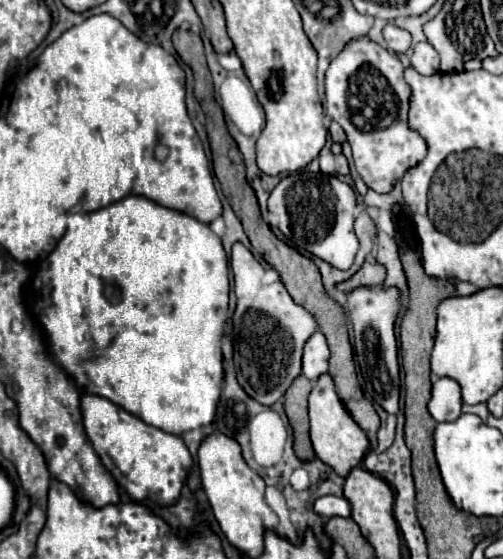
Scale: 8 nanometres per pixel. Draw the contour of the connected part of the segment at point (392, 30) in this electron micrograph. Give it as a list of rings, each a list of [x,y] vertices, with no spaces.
[[[386,24],[384,30],[382,30],[382,34],[384,34],[384,40],[386,40],[386,48],[388,48],[390,52],[402,54],[402,52],[406,52],[406,50],[410,48],[410,44],[412,44],[410,32],[404,30],[404,28],[400,28],[398,24]]]

